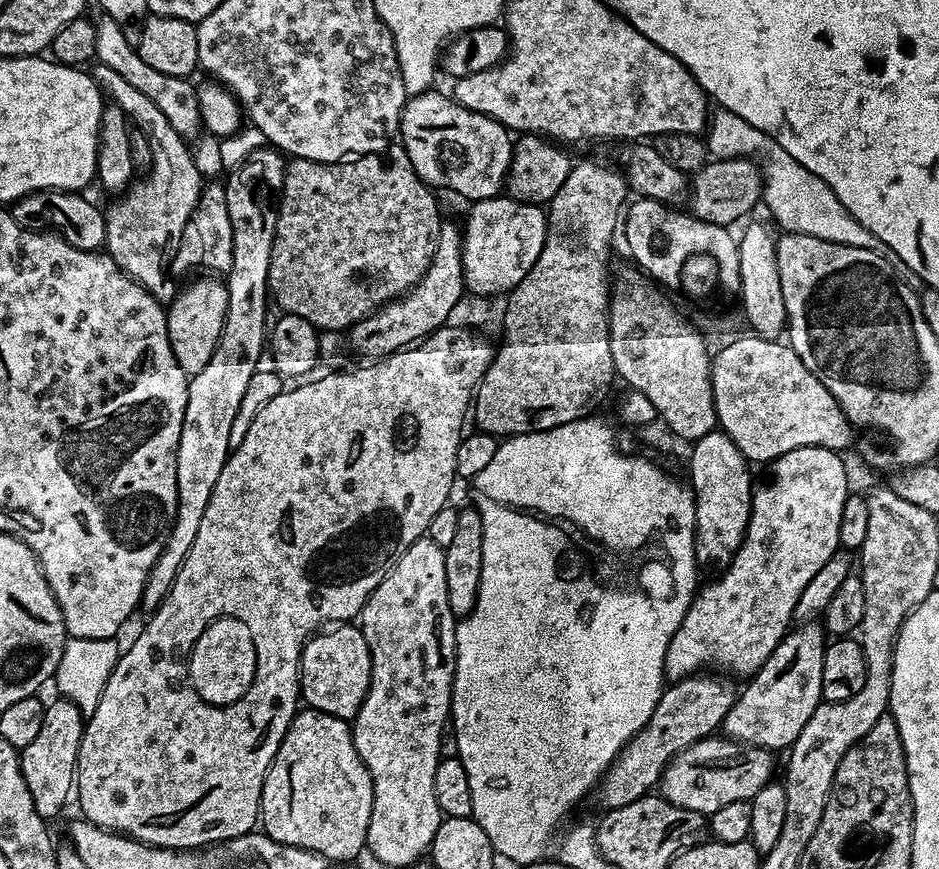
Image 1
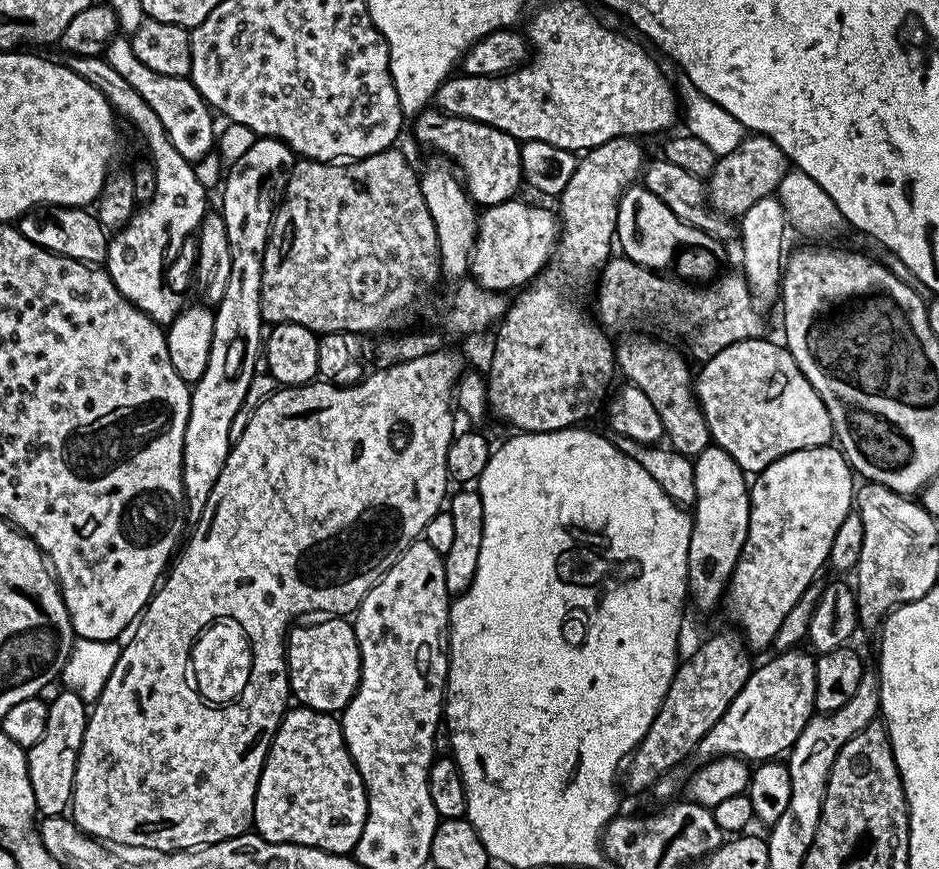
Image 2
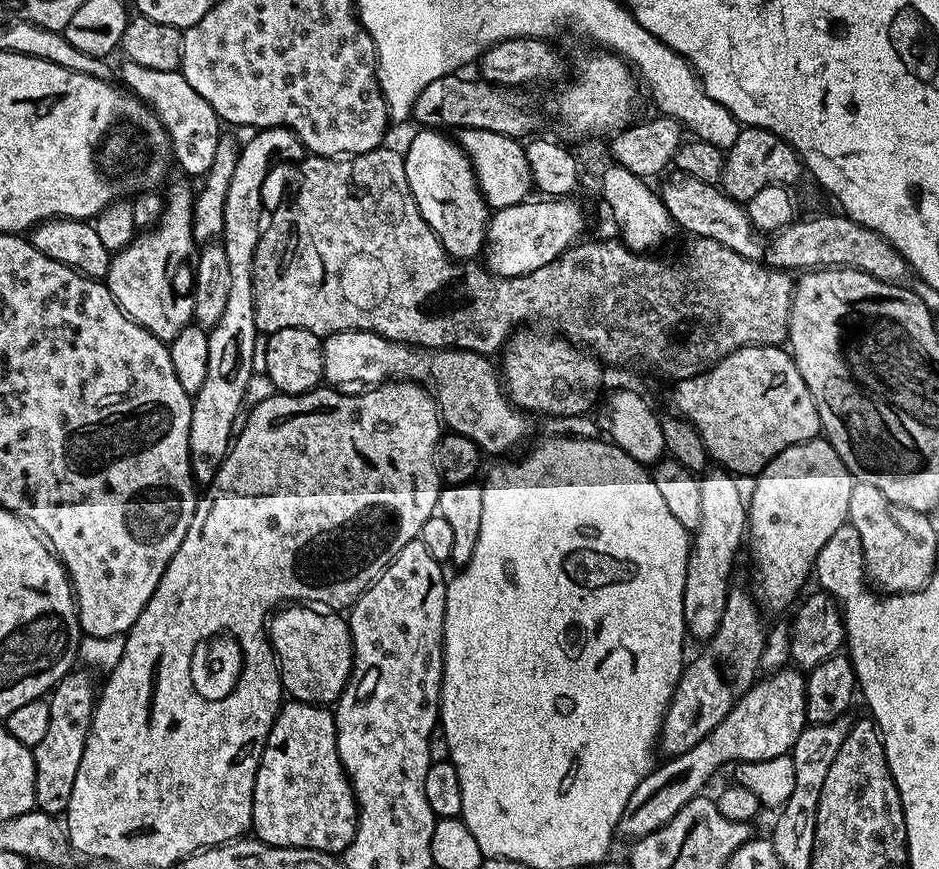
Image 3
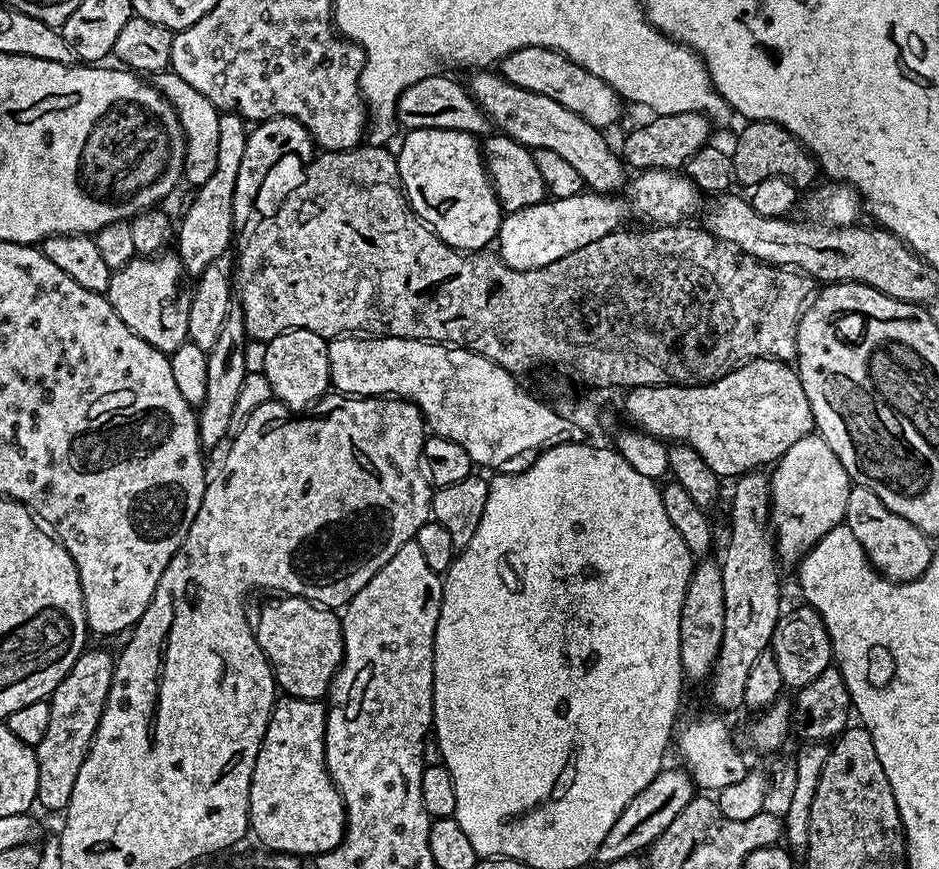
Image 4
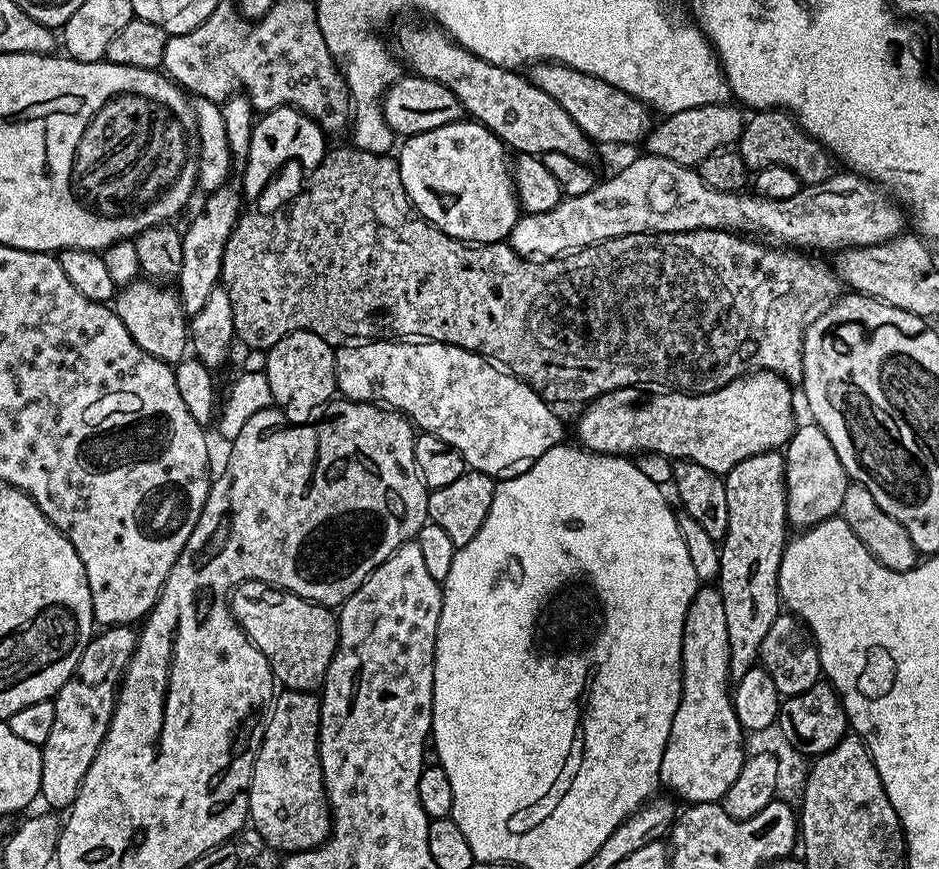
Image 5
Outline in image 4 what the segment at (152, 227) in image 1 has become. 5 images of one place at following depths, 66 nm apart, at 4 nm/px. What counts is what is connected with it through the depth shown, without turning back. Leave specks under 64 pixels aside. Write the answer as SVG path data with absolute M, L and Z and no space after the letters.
M157 254L151 258L137 258L126 266L115 269L106 293L110 306L130 326L142 342L150 342L159 352L171 354L178 346L189 343L189 297L180 289L182 265L179 255Z

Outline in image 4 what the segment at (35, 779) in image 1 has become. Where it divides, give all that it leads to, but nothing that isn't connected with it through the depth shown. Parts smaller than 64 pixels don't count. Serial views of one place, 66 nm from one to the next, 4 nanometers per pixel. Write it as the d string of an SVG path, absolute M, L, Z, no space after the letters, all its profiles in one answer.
M91 648L80 653L66 678L62 678L62 682L58 682L52 691L48 700L50 726L42 742L34 746L38 762L36 804L57 814L67 809L70 794L74 794L74 781L78 778L78 770L82 770L82 762L98 730L98 722L110 694L112 672L116 669L113 653L108 653L104 648Z

